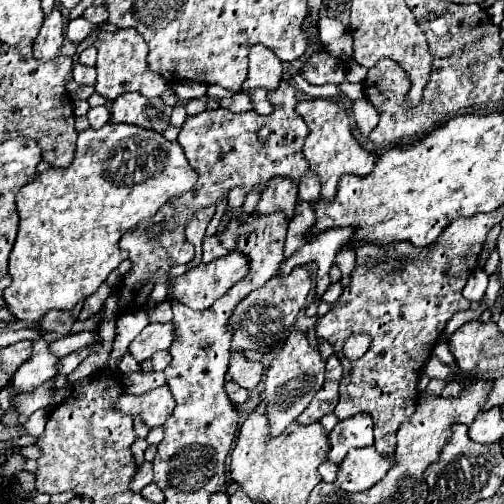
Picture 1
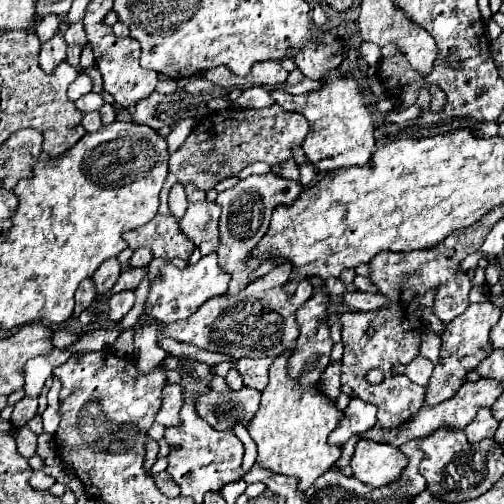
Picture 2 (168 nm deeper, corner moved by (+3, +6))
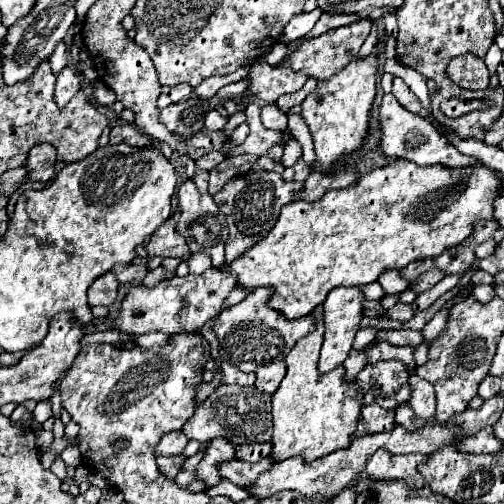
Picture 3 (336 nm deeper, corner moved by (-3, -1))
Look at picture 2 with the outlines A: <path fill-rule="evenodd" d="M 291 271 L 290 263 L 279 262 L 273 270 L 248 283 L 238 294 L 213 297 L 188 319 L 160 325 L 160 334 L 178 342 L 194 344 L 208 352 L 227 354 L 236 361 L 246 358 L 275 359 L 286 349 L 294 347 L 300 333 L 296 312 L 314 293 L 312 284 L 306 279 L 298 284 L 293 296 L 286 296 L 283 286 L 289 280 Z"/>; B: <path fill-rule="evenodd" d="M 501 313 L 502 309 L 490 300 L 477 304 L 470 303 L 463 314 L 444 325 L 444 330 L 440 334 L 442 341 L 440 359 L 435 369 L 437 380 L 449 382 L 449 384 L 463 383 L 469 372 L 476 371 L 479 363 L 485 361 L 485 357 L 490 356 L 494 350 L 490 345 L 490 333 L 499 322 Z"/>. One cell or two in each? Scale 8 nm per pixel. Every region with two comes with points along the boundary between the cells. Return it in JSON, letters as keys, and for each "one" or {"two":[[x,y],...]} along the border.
{"A":"one","B":"one"}

